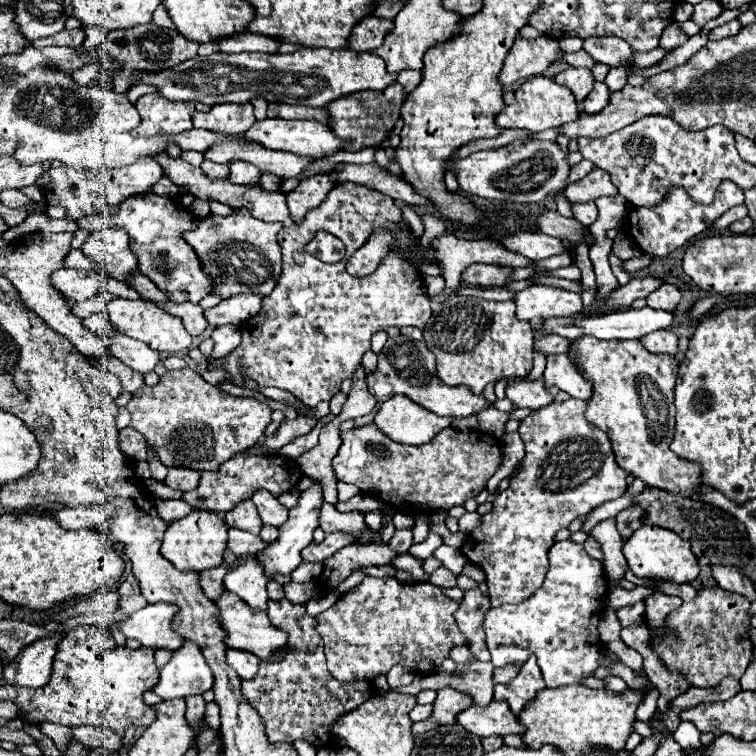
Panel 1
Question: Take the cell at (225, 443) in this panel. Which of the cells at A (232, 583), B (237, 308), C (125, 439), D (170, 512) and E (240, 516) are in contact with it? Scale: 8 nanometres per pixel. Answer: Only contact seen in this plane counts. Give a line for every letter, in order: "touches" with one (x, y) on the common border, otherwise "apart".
A: apart
B: apart
C: touches (140, 433)
D: apart
E: apart

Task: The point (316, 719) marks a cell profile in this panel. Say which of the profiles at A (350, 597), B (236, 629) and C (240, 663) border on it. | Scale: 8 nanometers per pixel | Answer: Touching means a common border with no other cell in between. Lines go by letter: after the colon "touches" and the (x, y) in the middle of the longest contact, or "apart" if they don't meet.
A: touches (326, 659)
B: touches (279, 629)
C: touches (256, 673)

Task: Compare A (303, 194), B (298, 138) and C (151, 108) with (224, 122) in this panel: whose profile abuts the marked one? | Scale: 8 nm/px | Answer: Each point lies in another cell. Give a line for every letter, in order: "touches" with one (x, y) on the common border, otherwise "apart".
A: apart
B: touches (249, 128)
C: touches (198, 111)

